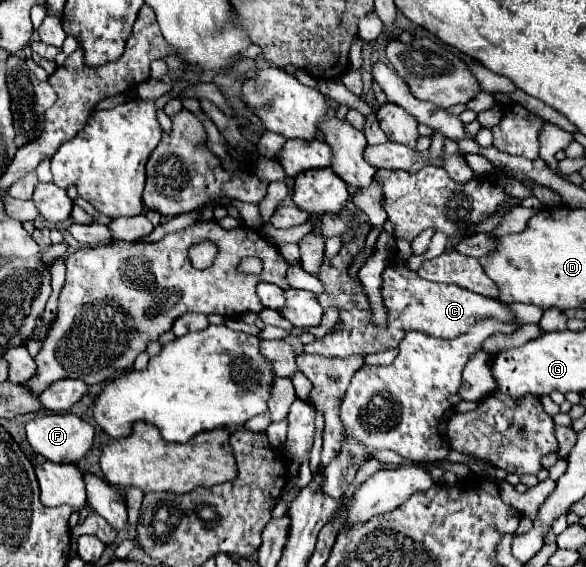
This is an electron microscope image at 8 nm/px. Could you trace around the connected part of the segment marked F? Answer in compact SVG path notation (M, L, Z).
M67 412L67 414L45 414L45 416L37 416L31 422L27 422L27 442L31 444L31 448L45 456L49 462L57 462L57 464L75 464L81 458L85 458L85 454L91 450L93 446L93 426L83 422L79 416Z

